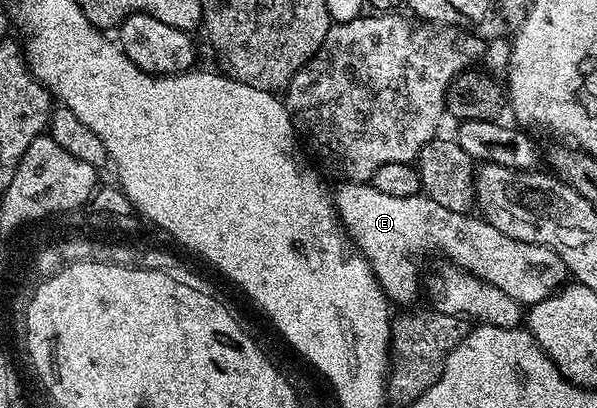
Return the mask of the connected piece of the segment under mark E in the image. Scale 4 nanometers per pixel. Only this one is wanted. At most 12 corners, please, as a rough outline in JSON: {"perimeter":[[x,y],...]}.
{"perimeter":[[344,181],[338,221],[392,303],[430,250],[527,308],[568,281],[552,250],[422,192]]}

